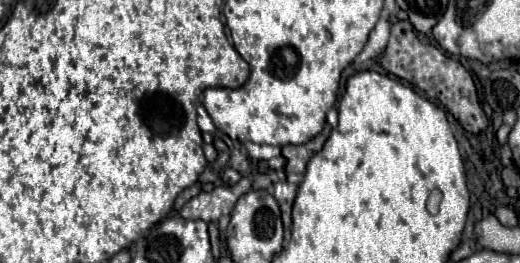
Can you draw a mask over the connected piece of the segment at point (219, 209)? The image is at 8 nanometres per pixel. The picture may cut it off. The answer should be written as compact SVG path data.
M241 178L235 186L219 186L211 192L201 192L199 196L191 198L183 208L181 216L187 220L205 220L205 222L219 222L223 216L229 216L239 196L243 196L251 188L249 178Z

